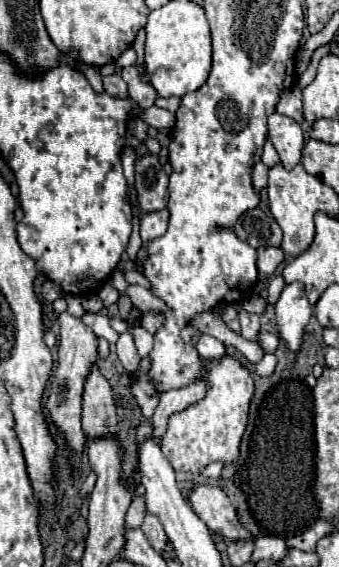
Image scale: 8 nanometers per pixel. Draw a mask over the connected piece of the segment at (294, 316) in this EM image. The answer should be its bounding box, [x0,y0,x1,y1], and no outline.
[277,282,313,352]

